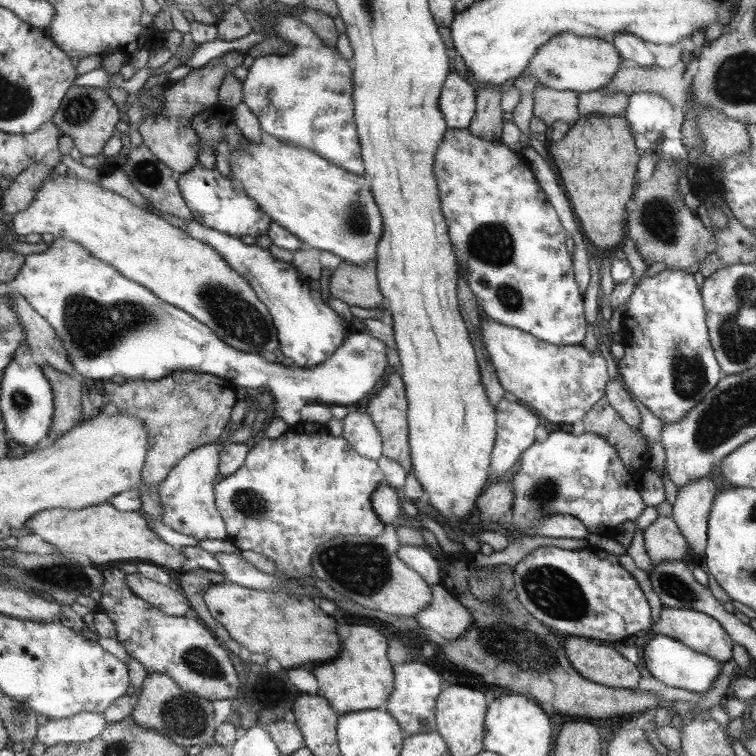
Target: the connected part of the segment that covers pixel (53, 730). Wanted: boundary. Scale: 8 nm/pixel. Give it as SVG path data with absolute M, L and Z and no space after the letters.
M83 712L63 720L49 719L38 728L36 739L48 747L61 743L86 743L105 728L102 713Z

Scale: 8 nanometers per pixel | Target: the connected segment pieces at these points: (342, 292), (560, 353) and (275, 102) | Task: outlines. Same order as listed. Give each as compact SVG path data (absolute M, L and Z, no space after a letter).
M342 260L338 267L333 269L329 277L328 291L331 297L338 298L349 307L379 310L383 309L385 305L383 295L378 291L375 260L353 265L346 260Z
M489 318L480 320L479 334L483 348L487 351L490 366L505 391L511 392L517 400L533 408L538 415L553 424L573 424L582 420L585 413L603 396L603 386L607 385L605 360L595 352L587 352L580 345L560 346L547 344L518 328L505 327Z
M288 15L279 17L269 26L289 42L292 50L284 55L269 54L253 59L250 67L246 69L246 77L241 82L242 103L258 118L260 129L271 134L273 138L307 148L317 153L317 156L324 157L329 164L337 165L350 173L363 175L364 163L353 117L351 62L341 58L333 46L325 46L299 18Z

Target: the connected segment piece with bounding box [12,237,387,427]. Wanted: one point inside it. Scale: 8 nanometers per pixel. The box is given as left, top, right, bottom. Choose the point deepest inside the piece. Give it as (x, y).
(110, 326)

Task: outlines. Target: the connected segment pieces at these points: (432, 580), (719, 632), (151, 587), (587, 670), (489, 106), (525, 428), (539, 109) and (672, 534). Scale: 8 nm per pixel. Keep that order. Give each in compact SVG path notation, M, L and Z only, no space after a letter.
M404 544L398 548L397 556L410 569L424 576L424 580L429 583L429 587L441 584L438 562L429 550Z
M661 607L659 620L652 632L672 637L695 652L705 653L713 660L727 662L731 658L731 637L719 621L693 609Z
M139 573L126 574L128 588L141 600L147 601L155 608L161 609L169 616L185 616L190 614L188 597L185 592L159 584L157 581L149 580L148 577L141 576Z
M564 636L565 656L568 656L569 664L587 680L595 684L601 684L608 687L637 689L639 677L639 668L633 663L627 661L622 655L607 646L597 646L597 642L581 637Z
M487 85L479 89L476 95L476 115L469 123L469 132L485 140L497 140L502 133L502 110L500 91L495 86Z
M504 397L496 404L496 444L493 447L492 463L495 474L507 472L515 466L527 448L535 443L537 416L527 407L509 402Z
M536 84L532 90L532 99L533 116L542 120L546 126L555 123L556 120L568 122L570 126L579 122L577 115L579 100L575 92L553 90Z
M657 515L655 520L642 530L642 538L644 548L652 566L659 561L680 561L687 554L688 542L679 532L672 518Z

